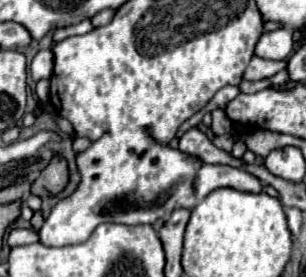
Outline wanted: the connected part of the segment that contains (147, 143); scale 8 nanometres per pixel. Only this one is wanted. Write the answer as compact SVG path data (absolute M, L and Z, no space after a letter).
M137 125L105 133L85 151L77 153L75 159L81 175L75 191L51 209L39 229L41 243L51 247L83 243L101 223L157 223L171 213L181 199L193 197L193 181L197 179L197 169L203 165L203 161L181 153L181 149L153 141L149 129Z

